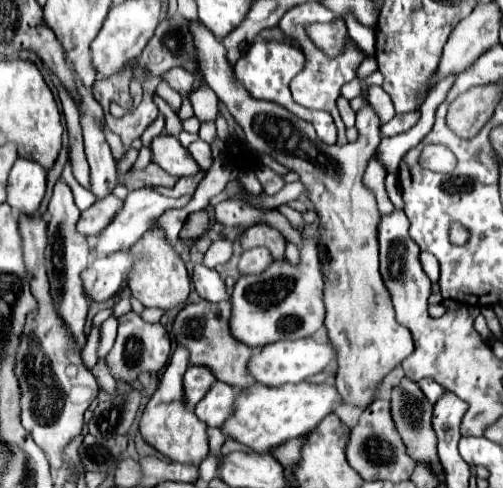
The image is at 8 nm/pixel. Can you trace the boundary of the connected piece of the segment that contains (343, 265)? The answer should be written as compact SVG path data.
M191 21L189 33L193 33L197 45L197 63L201 65L205 83L215 91L219 101L243 129L247 145L295 171L307 191L307 197L315 205L319 215L319 245L325 249L325 257L321 259L321 273L325 273L325 327L333 349L337 349L339 365L335 375L337 391L345 403L365 409L373 401L381 381L415 351L411 333L407 327L397 323L389 291L381 281L377 245L381 213L377 211L375 195L363 187L367 161L381 141L379 119L371 105L367 105L357 111L359 139L355 143L347 143L343 147L321 143L313 125L307 121L295 117L277 103L261 101L245 93L245 87L237 81L237 75L225 57L223 43L203 23Z

